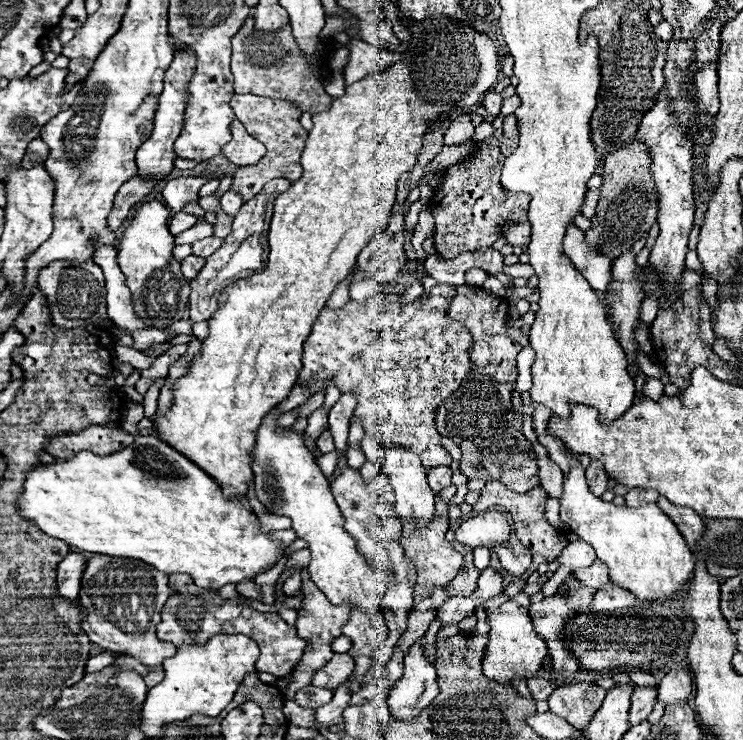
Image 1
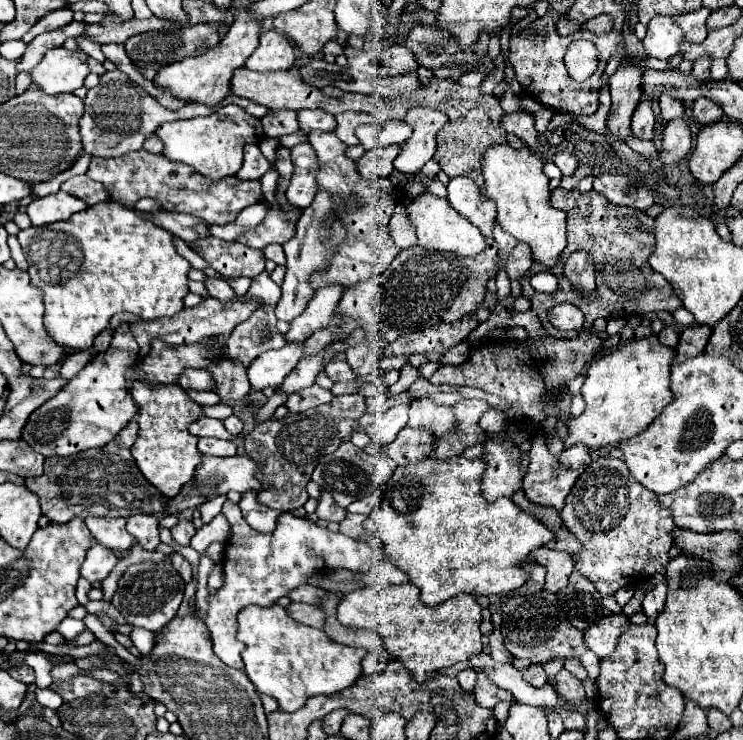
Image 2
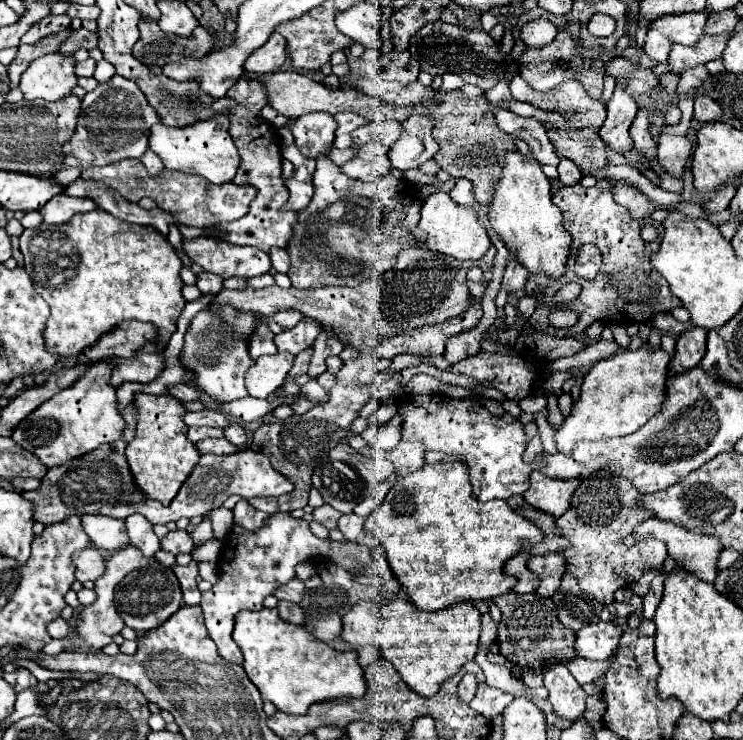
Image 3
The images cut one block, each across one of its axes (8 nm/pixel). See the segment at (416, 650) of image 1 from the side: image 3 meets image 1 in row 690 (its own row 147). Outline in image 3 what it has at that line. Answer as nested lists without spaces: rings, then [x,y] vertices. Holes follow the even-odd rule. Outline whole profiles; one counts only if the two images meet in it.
[[[410,116],[402,122],[402,136],[392,144],[388,152],[388,160],[396,170],[410,170],[418,168],[426,160],[430,160],[438,152],[438,144],[432,138],[434,120],[426,116]]]

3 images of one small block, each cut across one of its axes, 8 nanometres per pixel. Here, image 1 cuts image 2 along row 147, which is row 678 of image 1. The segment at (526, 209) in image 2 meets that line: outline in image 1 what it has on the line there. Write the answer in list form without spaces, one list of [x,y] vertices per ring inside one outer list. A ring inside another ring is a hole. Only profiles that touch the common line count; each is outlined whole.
[[[510,600],[500,604],[498,608],[486,608],[486,618],[490,622],[490,634],[488,634],[490,642],[484,652],[482,668],[490,680],[496,680],[500,684],[510,684],[514,676],[528,680],[538,670],[542,670],[542,662],[548,654],[546,640],[536,634],[528,610],[524,606]]]

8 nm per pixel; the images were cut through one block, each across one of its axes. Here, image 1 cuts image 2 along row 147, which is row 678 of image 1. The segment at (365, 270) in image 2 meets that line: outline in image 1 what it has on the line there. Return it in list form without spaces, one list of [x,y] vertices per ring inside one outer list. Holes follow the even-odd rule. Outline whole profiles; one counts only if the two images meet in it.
[[[334,654],[326,666],[322,666],[314,678],[312,684],[318,684],[320,688],[334,690],[338,684],[342,684],[354,670],[354,660],[346,654]]]

